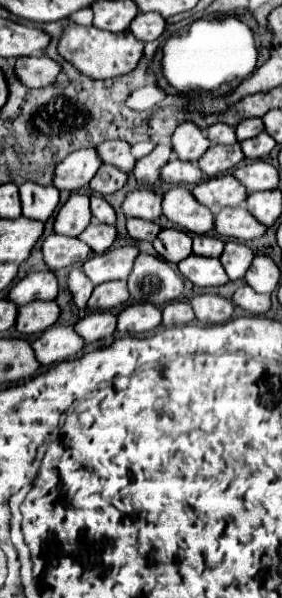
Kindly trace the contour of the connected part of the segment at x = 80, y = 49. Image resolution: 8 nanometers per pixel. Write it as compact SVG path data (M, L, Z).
M69 23L63 27L61 39L57 43L57 51L79 73L83 73L91 79L111 79L111 77L125 75L135 69L135 65L143 57L143 43L139 43L129 31L109 33L109 31L101 31L97 27L83 27L77 23Z

